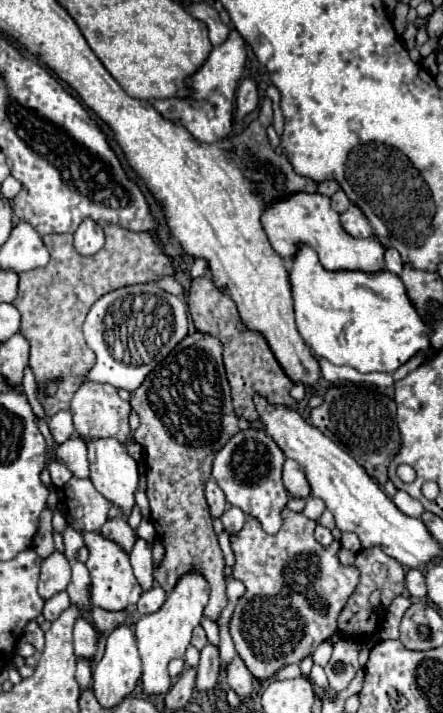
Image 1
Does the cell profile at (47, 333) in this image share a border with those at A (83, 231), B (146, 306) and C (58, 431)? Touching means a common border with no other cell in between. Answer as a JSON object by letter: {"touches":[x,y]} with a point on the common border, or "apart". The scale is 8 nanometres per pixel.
{"A":{"touches":[88,255]},"B":{"touches":[87,314]},"C":{"touches":[57,412]}}

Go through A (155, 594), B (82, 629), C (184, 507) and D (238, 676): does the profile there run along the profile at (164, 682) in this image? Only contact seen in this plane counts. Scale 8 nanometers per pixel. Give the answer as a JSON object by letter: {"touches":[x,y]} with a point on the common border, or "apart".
{"A":{"touches":[157,610]},"B":"apart","C":{"touches":[203,577]},"D":"apart"}

